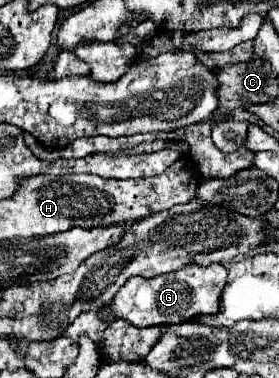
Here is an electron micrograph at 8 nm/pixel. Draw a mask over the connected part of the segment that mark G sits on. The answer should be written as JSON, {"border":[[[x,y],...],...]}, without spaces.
{"border":[[[187,265],[185,269],[157,275],[153,279],[131,277],[125,287],[115,295],[113,303],[107,305],[101,315],[107,321],[125,319],[135,327],[155,327],[163,323],[185,323],[195,315],[213,315],[219,307],[221,289],[225,287],[227,269],[223,265]]]}

